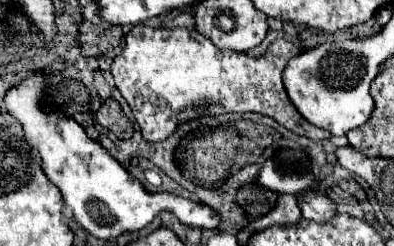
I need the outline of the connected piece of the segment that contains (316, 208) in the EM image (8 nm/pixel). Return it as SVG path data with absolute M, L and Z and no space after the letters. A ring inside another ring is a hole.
M310 191L302 199L298 199L302 215L312 221L328 221L336 215L336 203L326 193Z

